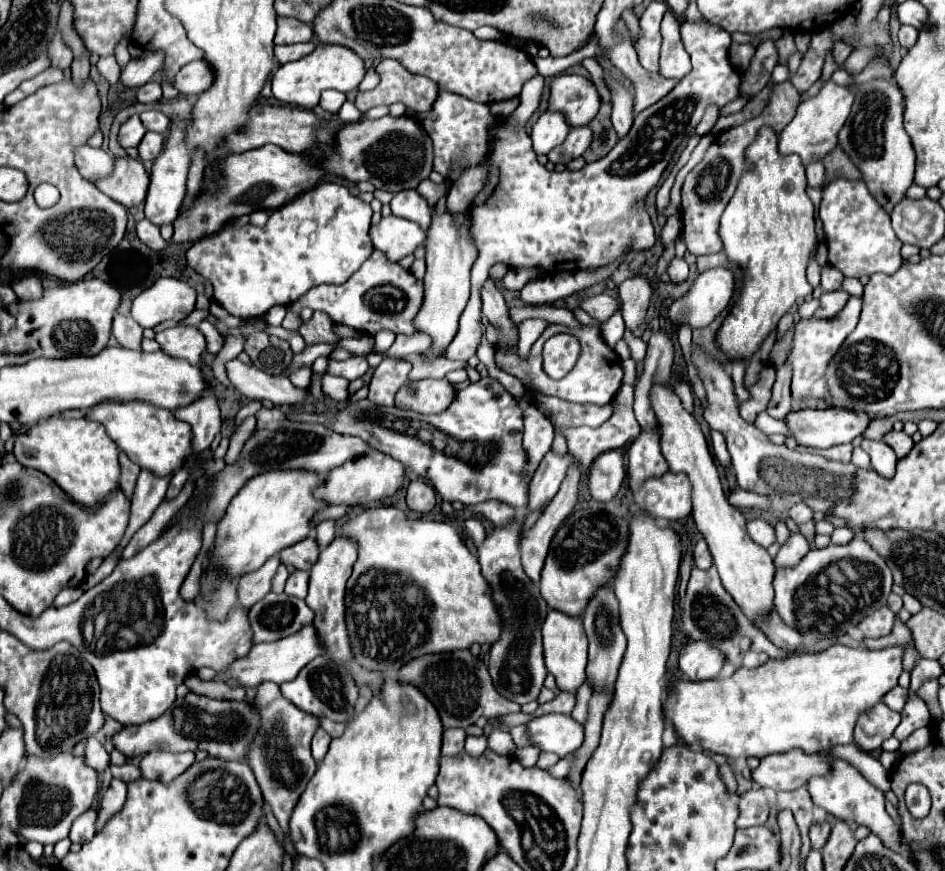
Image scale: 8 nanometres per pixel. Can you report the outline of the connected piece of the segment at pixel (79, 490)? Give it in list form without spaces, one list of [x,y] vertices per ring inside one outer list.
[[[53,414],[29,426],[25,434],[17,436],[13,454],[19,464],[47,474],[83,506],[95,506],[119,486],[119,448],[107,436],[105,426],[93,420],[63,418],[61,414]]]

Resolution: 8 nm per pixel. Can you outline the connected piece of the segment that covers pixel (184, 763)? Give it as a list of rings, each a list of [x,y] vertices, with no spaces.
[[[149,752],[141,760],[141,772],[149,780],[163,780],[171,782],[177,774],[185,772],[195,762],[193,752]]]

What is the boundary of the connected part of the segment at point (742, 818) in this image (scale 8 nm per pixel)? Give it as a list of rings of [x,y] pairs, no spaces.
[[[751,788],[749,792],[739,796],[739,818],[737,818],[737,828],[749,828],[749,826],[759,826],[765,824],[769,816],[769,804],[765,800],[765,794],[761,788]]]

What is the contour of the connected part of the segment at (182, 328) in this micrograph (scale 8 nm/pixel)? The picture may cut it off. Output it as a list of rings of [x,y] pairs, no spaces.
[[[177,324],[155,336],[163,352],[175,358],[185,358],[189,364],[201,364],[201,356],[207,352],[207,340],[197,326]]]

